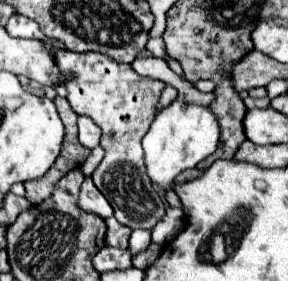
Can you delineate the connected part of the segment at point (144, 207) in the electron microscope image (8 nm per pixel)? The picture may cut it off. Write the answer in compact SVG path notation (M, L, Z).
M57 48L51 50L57 54L57 64L61 70L75 72L75 78L65 84L71 108L75 114L89 116L103 130L101 146L105 156L91 176L95 186L109 200L115 210L115 218L121 224L133 230L151 230L165 216L165 204L147 176L141 140L155 118L155 104L165 84L161 80L143 78L131 68L131 64L115 62L101 52L87 52L87 56L83 56L79 52L63 52Z

